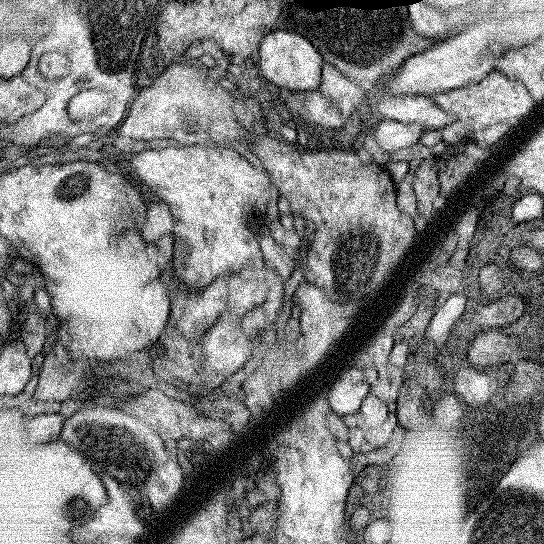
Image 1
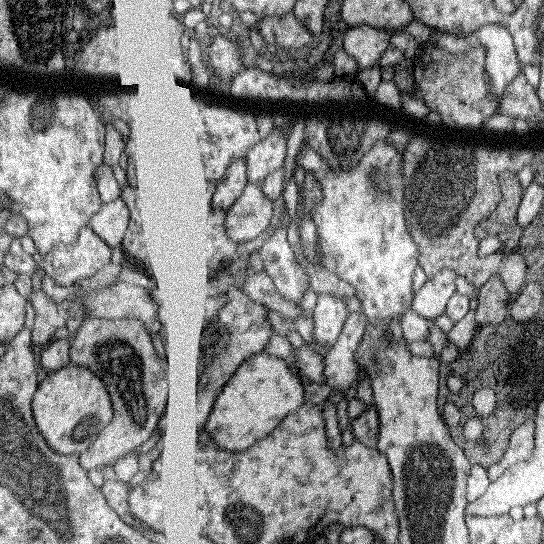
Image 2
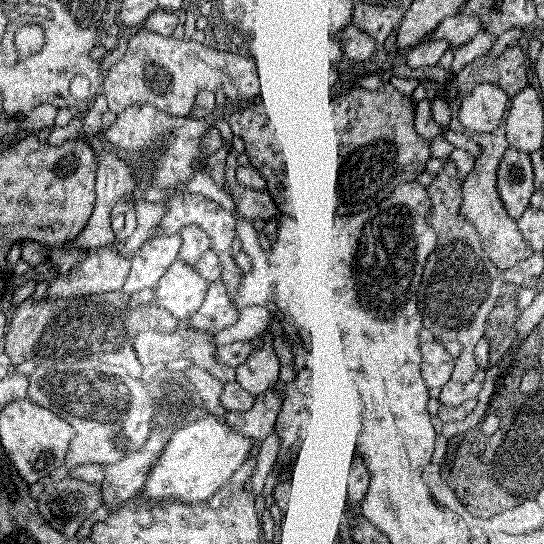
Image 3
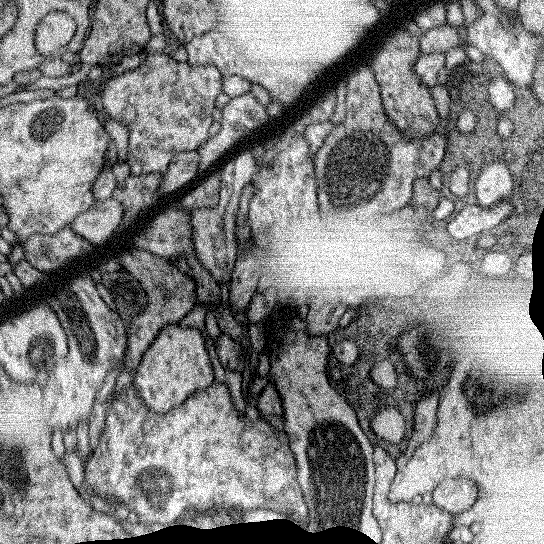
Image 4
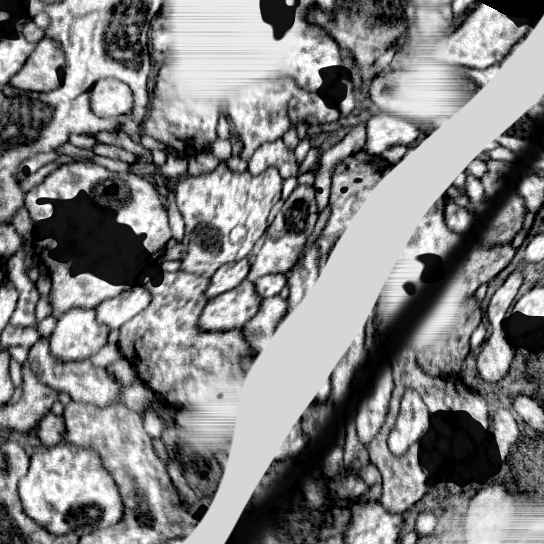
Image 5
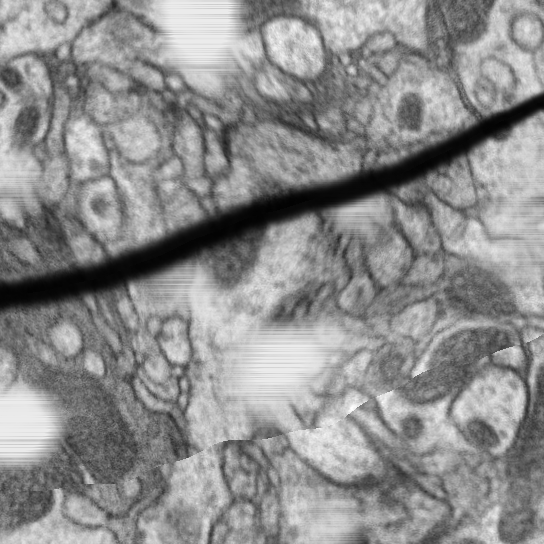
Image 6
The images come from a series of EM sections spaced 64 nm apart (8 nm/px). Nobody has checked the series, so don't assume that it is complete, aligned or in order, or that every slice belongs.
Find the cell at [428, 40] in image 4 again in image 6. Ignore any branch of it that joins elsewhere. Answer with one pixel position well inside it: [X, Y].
[50, 185]

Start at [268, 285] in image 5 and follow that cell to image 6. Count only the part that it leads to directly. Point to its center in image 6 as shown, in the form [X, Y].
[369, 234]

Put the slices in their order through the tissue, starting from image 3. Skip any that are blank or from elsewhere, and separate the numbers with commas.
3, 6, 1, 2, 4, 5

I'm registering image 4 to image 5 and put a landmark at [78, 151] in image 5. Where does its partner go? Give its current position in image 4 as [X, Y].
[25, 89]

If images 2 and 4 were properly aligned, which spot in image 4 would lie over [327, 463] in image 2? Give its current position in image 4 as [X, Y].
[231, 441]

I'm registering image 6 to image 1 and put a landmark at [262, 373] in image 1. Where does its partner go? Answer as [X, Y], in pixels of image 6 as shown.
[342, 278]

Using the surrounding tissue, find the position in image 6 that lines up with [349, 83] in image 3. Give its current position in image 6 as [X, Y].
[290, 124]

